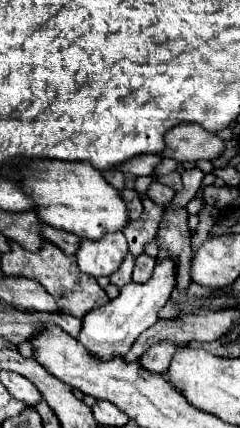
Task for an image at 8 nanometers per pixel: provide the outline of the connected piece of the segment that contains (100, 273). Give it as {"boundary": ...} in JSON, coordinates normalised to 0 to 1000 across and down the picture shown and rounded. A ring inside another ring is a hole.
{"boundary":[[[446,544],[429,563],[338,558],[321,586],[329,629],[388,647],[463,647],[538,591],[513,544]]]}

